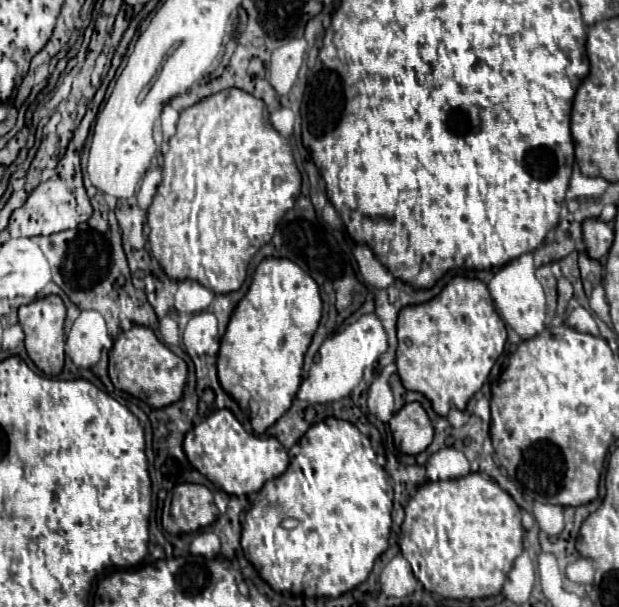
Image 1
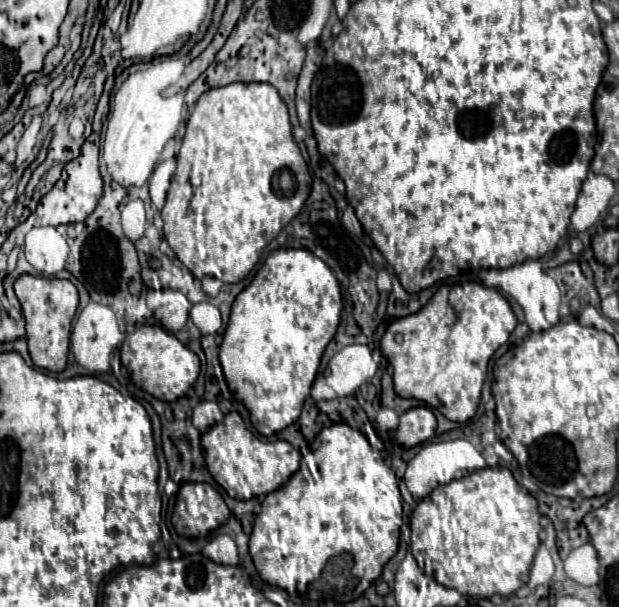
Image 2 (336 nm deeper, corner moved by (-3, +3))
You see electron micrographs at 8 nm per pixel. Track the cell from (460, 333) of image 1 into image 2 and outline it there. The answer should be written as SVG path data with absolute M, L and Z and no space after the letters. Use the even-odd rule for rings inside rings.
M474 281L442 285L418 313L392 321L380 341L380 351L394 369L396 395L424 401L450 421L472 419L488 361L514 327L516 315L498 289Z

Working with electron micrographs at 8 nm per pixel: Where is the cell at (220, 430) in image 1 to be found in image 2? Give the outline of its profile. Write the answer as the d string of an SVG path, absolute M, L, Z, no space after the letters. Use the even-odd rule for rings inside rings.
M230 411L222 423L210 427L202 435L202 449L206 465L214 481L226 489L226 493L237 500L249 500L258 495L268 495L284 485L300 467L300 451L288 441L262 441L254 437L242 417Z

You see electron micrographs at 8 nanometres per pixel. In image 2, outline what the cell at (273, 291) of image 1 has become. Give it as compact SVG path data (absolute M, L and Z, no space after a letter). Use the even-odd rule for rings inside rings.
M308 249L272 251L252 283L234 299L220 363L230 391L248 407L260 435L270 437L300 417L324 349L336 335L340 311L342 295L334 273Z

